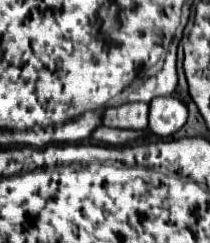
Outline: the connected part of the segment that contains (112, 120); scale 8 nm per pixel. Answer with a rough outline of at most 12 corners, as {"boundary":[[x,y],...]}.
{"boundary":[[125,103],[103,111],[101,123],[143,131],[147,103]]}

